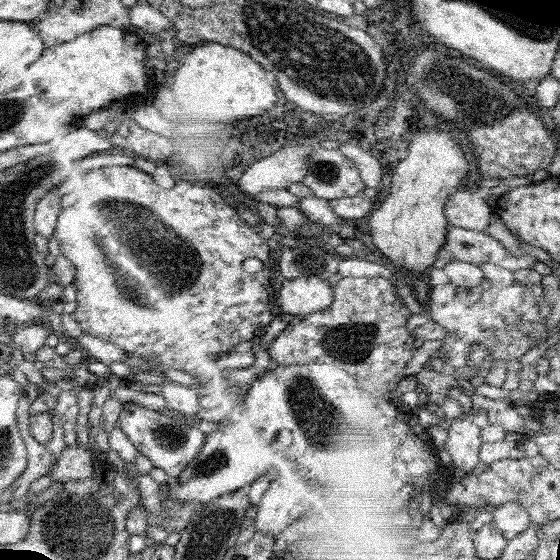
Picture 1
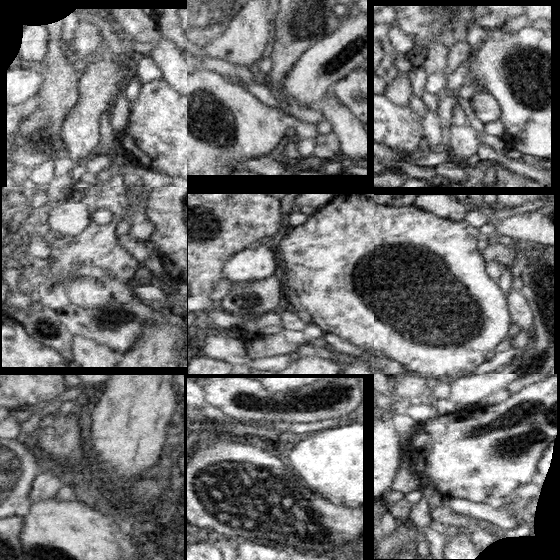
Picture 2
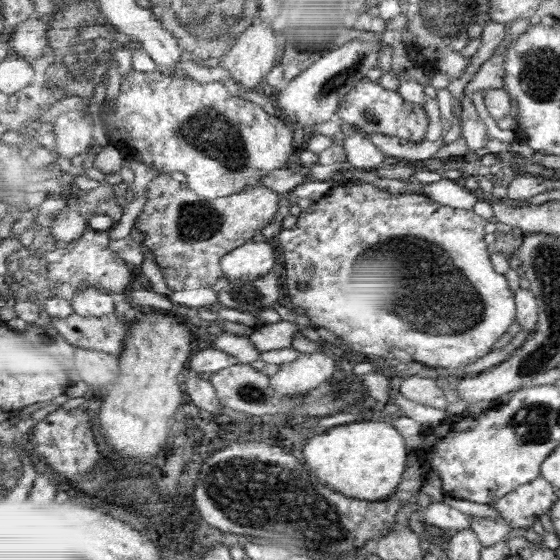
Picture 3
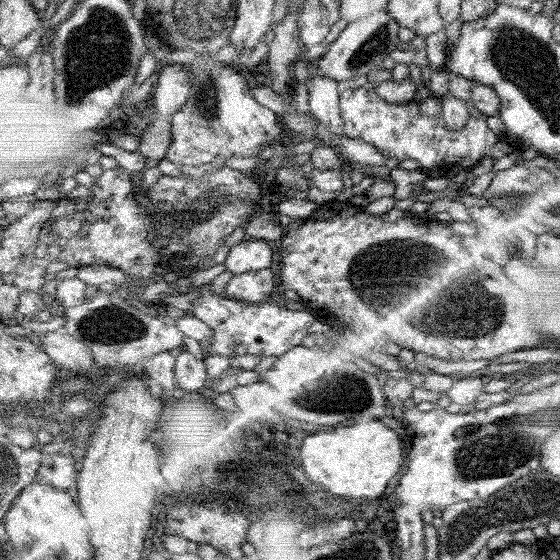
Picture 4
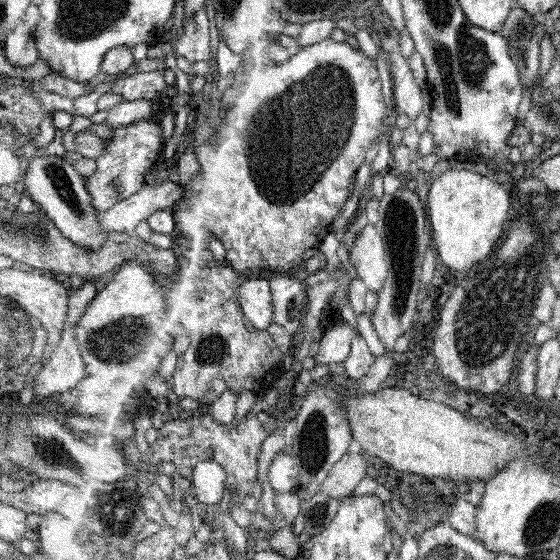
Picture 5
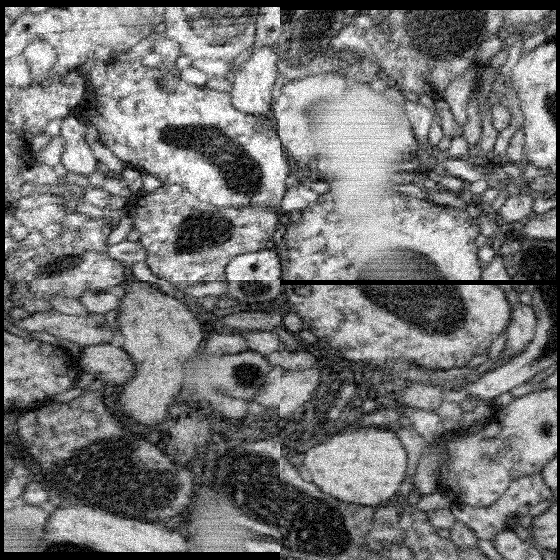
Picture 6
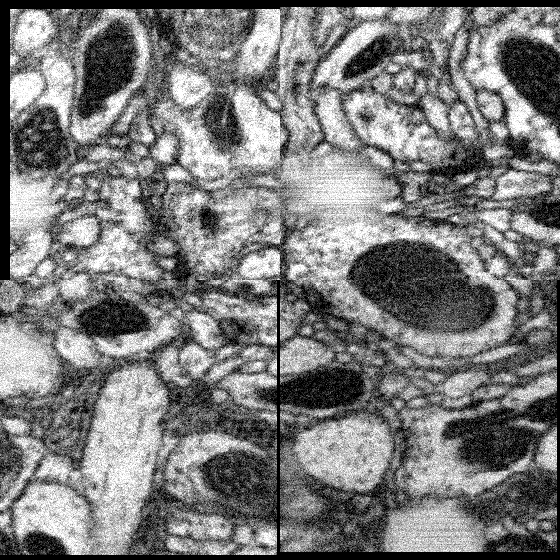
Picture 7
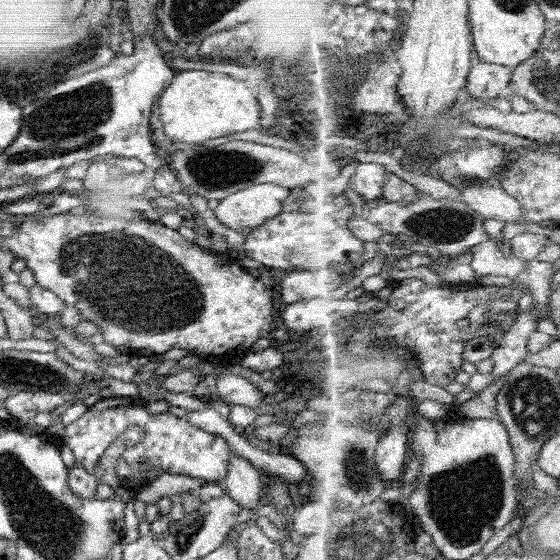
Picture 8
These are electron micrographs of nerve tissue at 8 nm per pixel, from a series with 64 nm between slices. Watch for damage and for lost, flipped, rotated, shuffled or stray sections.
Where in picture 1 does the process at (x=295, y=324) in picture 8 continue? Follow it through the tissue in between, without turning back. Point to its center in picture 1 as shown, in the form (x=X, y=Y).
(x=299, y=296)

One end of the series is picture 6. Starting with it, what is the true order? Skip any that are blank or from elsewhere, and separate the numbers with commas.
6, 1, 3, 2, 5, 7, 4, 8

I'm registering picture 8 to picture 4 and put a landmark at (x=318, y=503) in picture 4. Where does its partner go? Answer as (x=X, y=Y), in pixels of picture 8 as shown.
(x=238, y=62)

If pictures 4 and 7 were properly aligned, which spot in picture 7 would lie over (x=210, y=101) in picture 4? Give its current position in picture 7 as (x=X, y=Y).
(x=225, y=107)

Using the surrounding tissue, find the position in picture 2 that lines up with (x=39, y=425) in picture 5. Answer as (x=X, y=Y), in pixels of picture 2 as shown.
(x=128, y=61)

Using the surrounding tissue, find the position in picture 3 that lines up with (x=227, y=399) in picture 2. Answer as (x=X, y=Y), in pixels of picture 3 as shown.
(x=237, y=395)

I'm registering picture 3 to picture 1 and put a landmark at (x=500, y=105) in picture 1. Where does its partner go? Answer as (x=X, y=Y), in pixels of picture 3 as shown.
(x=82, y=479)

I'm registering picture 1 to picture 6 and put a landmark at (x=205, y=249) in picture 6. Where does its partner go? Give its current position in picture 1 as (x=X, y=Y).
(x=350, y=322)

